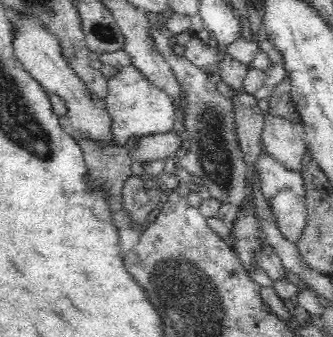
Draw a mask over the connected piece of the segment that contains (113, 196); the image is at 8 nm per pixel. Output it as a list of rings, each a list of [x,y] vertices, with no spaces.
[[[78,130],[72,135],[84,154],[92,186],[104,187],[104,193],[108,195],[109,208],[113,209],[113,212],[120,211],[122,190],[125,181],[132,175],[131,163],[134,161],[123,146],[115,147],[115,143],[103,144],[102,141],[87,139]]]

